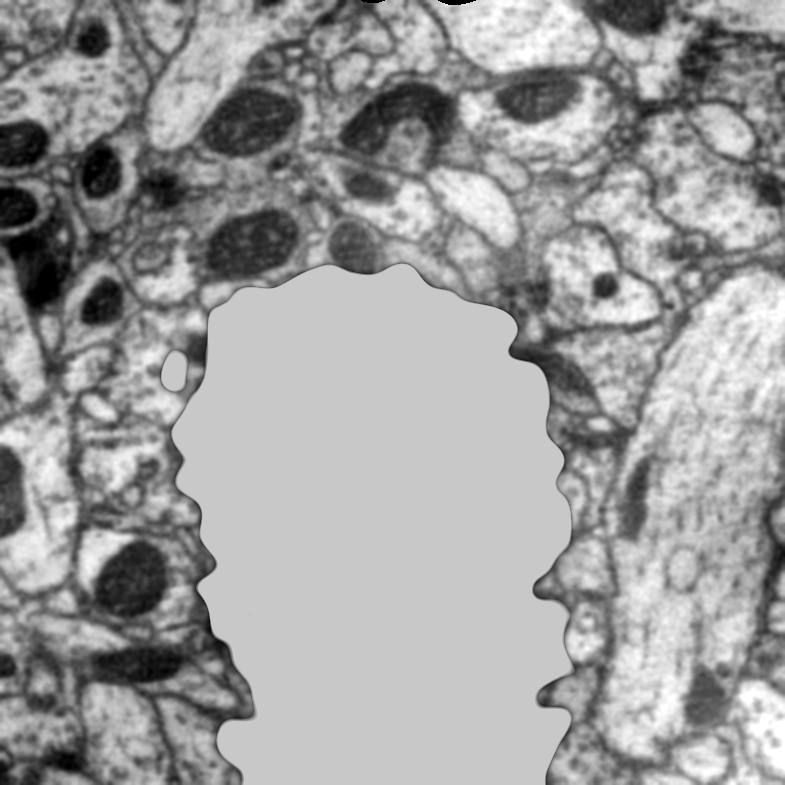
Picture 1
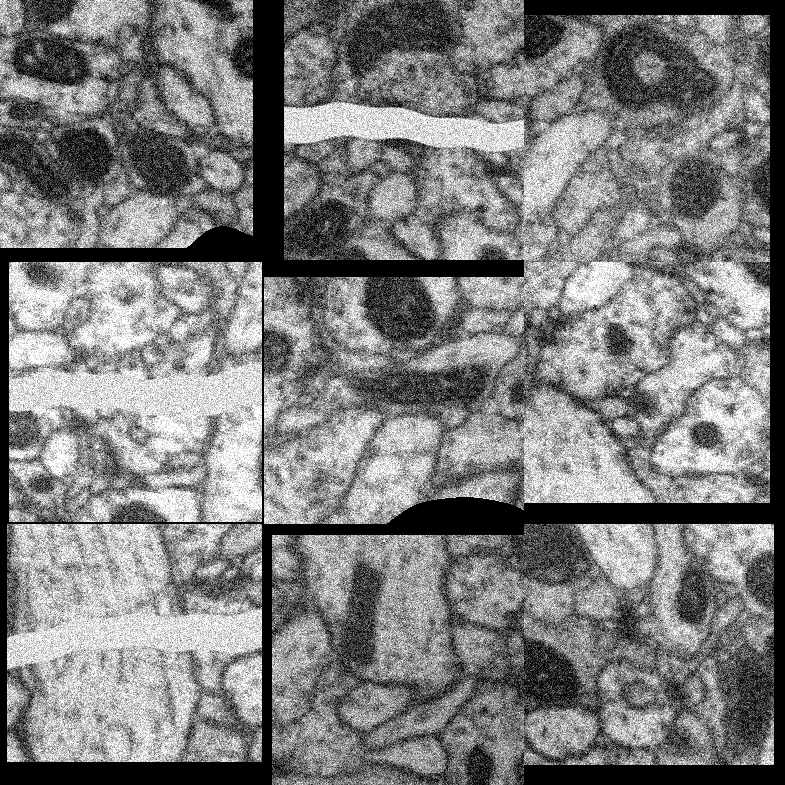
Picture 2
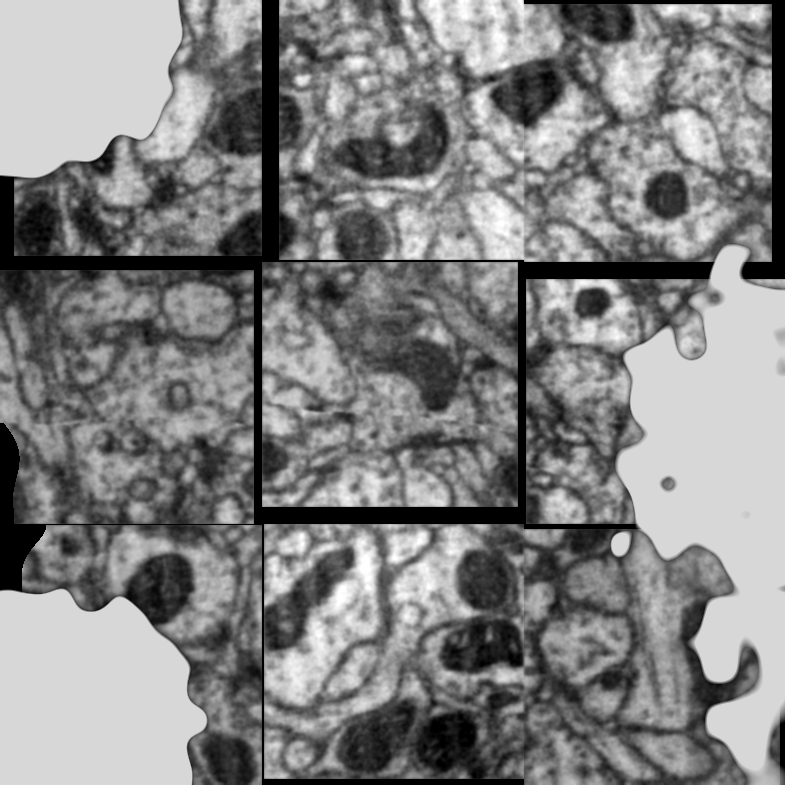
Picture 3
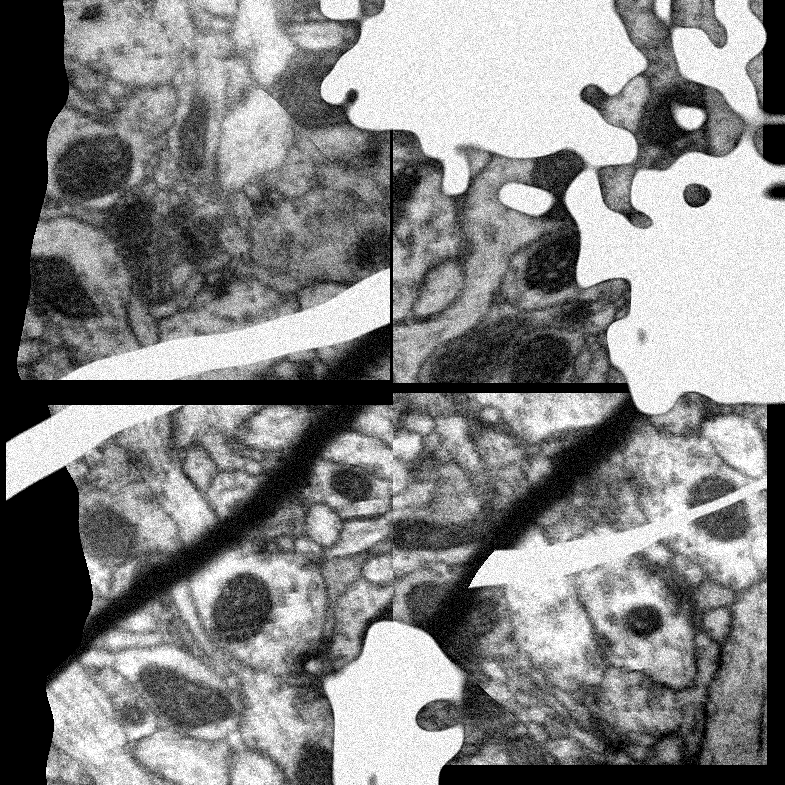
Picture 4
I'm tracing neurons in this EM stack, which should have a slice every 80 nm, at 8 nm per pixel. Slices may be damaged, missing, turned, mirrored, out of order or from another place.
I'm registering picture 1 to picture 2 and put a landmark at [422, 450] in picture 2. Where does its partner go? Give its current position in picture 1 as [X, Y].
[104, 732]

